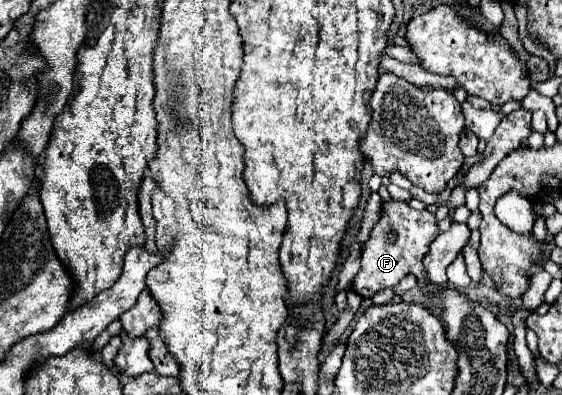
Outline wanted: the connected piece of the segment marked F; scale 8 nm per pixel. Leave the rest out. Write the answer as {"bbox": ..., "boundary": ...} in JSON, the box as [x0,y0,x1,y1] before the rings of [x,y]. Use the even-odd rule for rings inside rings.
{"bbox":[352,200,440,298],"boundary":[[[396,200],[384,204],[380,222],[374,226],[368,242],[364,244],[362,268],[354,278],[352,290],[366,298],[372,298],[378,290],[396,286],[408,274],[418,278],[418,286],[428,286],[430,278],[426,276],[422,258],[426,256],[426,252],[430,250],[430,244],[434,242],[434,238],[438,234],[440,234],[440,230],[436,226],[436,216],[430,214],[428,210],[422,210],[422,212],[412,210],[406,202],[396,202]],[[390,232],[396,234],[396,242],[388,240]]]}

